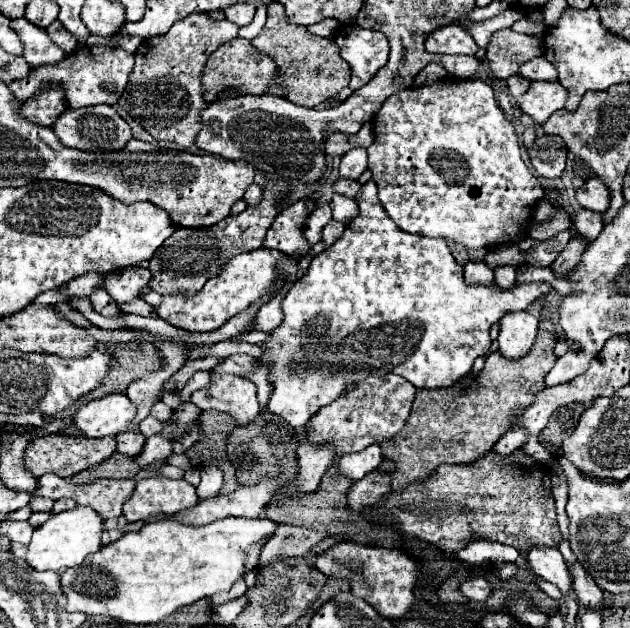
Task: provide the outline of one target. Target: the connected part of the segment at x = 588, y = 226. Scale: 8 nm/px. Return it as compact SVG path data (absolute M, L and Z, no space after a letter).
M580 210L578 216L574 218L574 228L576 228L578 236L582 236L582 240L586 244L592 244L598 238L598 234L602 232L602 228L604 228L602 214Z

